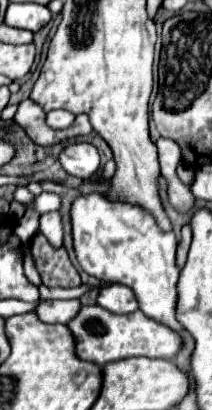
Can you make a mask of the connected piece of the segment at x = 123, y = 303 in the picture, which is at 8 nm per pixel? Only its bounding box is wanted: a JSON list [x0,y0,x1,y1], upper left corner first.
[96,285,138,313]

